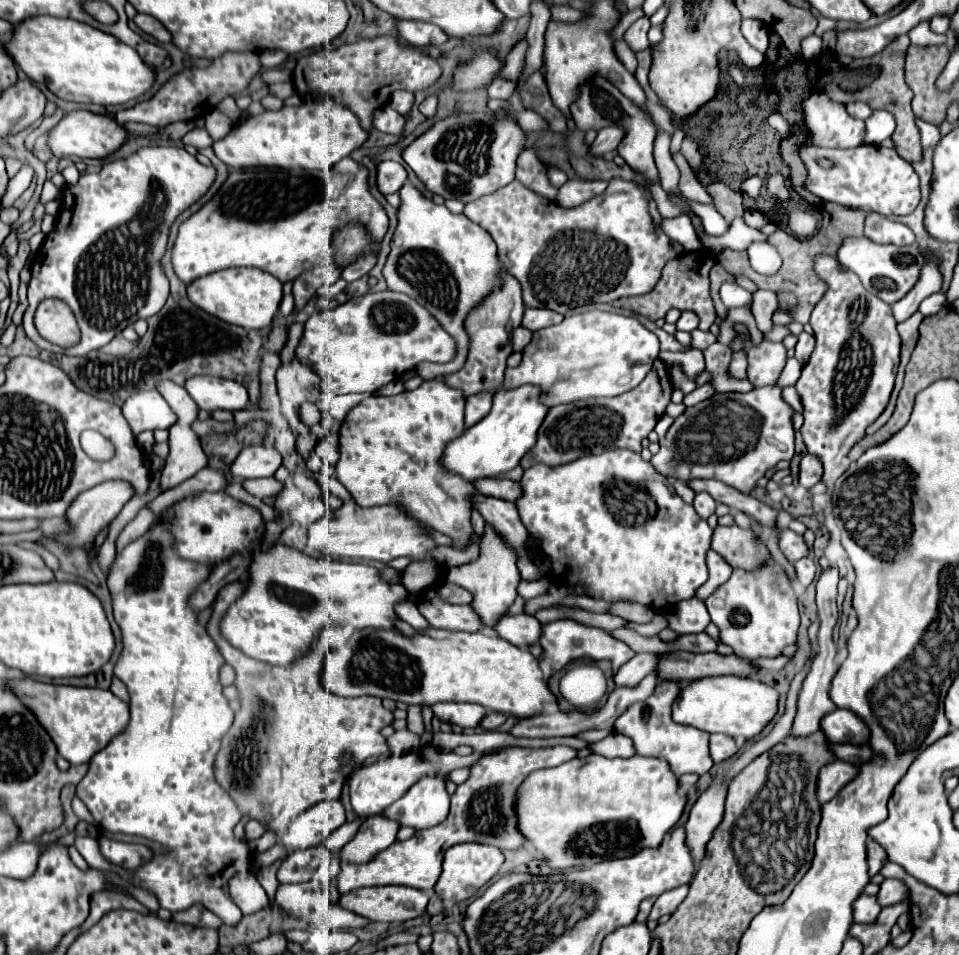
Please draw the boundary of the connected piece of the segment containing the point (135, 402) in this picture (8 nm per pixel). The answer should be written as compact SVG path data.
M144 390L136 392L136 396L128 396L122 412L134 434L140 434L142 430L170 428L178 422L176 412L156 390Z

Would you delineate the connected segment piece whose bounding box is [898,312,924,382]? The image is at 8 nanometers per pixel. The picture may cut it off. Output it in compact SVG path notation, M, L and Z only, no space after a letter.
M916 312L912 318L904 320L902 324L898 324L898 332L900 332L900 338L902 338L902 350L900 350L900 372L898 372L898 382L902 380L902 372L904 372L904 366L908 364L908 358L916 346L916 340L918 340L918 326L920 322L924 320L924 316L920 312Z

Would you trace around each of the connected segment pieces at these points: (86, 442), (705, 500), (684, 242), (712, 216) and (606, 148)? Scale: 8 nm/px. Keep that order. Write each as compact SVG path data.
M84 432L82 448L90 458L96 458L96 460L110 460L114 456L112 444L104 440L104 436L100 436L98 432Z
M706 492L696 494L692 506L694 506L694 510L696 510L704 520L706 520L708 516L712 516L714 510L716 510L716 502L714 502L714 498L712 498L710 494L706 494Z
M688 216L662 218L660 228L664 230L664 234L666 234L668 238L680 243L686 253L698 252L703 249L702 243L698 236L696 236L696 232L694 232L692 220L690 220Z
M688 202L690 206L692 206L692 210L702 218L702 222L704 222L704 230L708 232L708 234L712 234L712 236L722 236L728 228L730 228L730 224L716 212L716 208L714 206L704 206L704 204L694 204L694 202Z
M608 126L608 128L602 128L596 136L596 140L592 142L590 146L590 152L594 156L600 156L604 152L610 152L610 150L616 150L618 144L622 142L624 138L624 130L622 128L614 128L614 126Z

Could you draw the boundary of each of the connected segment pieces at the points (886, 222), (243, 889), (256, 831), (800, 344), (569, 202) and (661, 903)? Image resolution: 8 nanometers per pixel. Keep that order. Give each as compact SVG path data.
M878 212L866 214L866 228L864 236L878 244L896 244L896 246L908 246L914 244L914 234L908 226L894 222L886 216L880 216Z
M253 872L232 878L230 894L244 914L252 914L268 906L268 896Z
M250 820L246 824L246 840L258 840L266 832L266 826L260 824L258 820Z
M802 332L800 336L798 336L798 342L796 344L796 358L798 358L798 362L802 362L802 364L804 364L804 362L810 358L810 352L814 350L814 347L814 336L810 336L810 334Z
M568 180L558 196L556 196L556 202L560 206L578 206L598 194L602 194L606 190L608 182L606 180Z
M688 884L660 894L652 912L650 912L650 916L648 916L648 920L658 920L664 914L672 914L680 906L680 902L686 898L686 894L688 894Z

